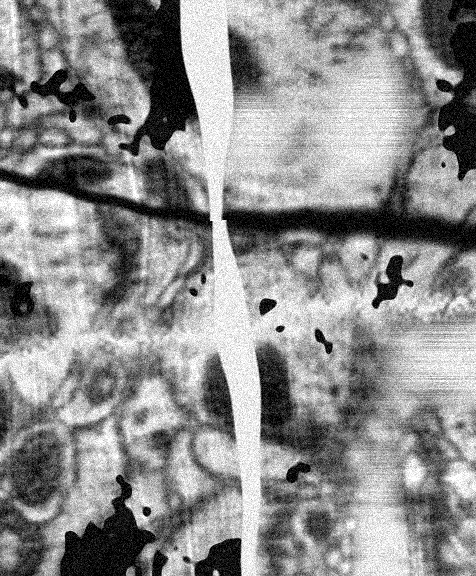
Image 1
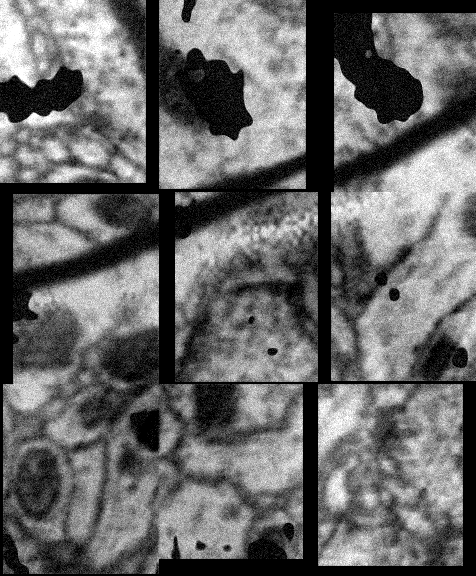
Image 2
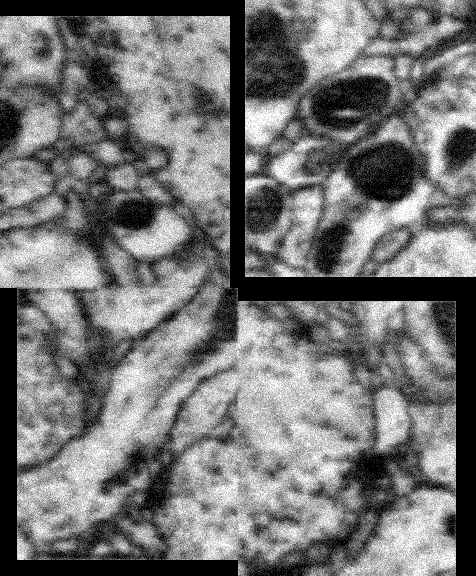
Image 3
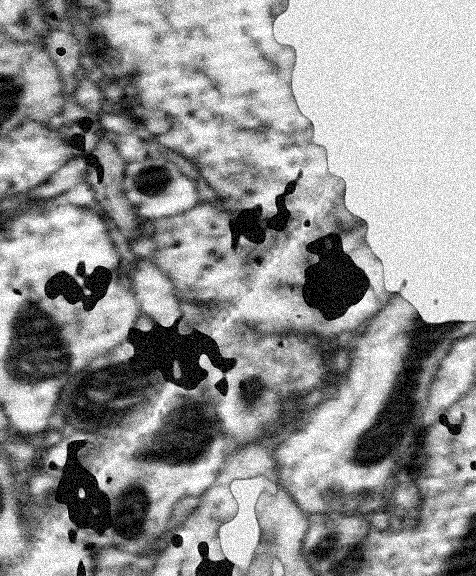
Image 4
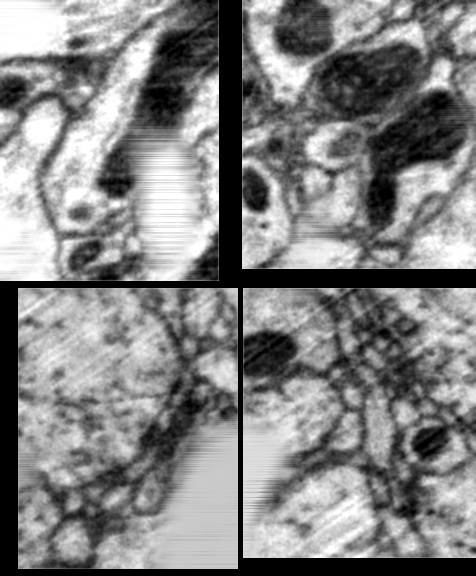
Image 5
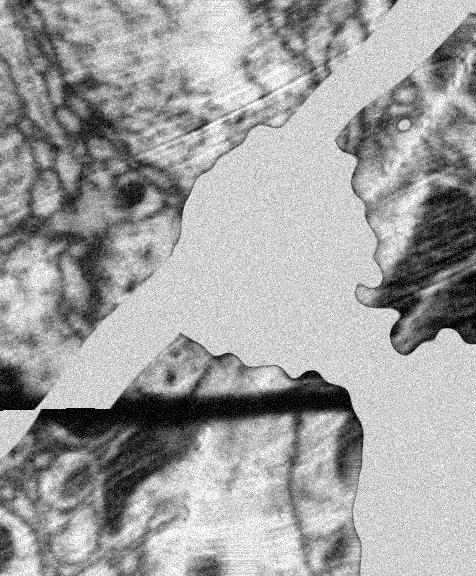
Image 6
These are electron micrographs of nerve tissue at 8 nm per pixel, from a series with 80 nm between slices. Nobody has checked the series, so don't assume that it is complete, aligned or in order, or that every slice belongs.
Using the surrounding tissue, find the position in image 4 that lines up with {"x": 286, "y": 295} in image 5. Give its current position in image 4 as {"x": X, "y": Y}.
{"x": 8, "y": 35}

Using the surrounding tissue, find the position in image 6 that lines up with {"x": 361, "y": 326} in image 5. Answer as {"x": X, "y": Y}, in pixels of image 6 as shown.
{"x": 46, "y": 87}

